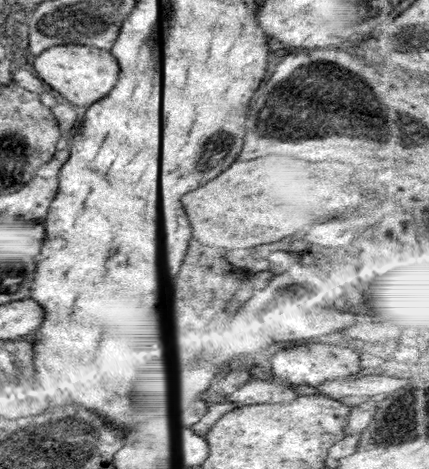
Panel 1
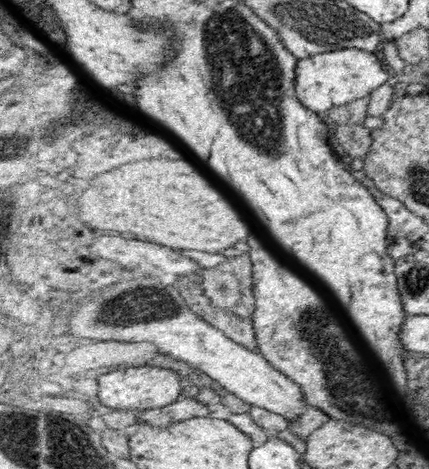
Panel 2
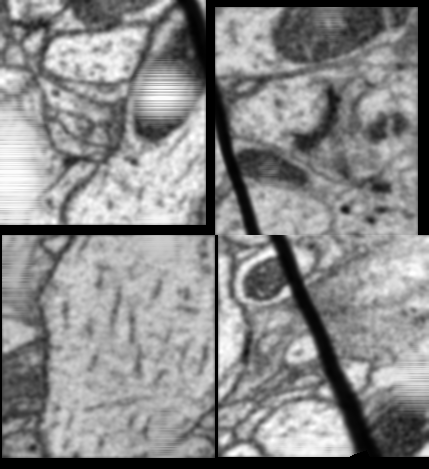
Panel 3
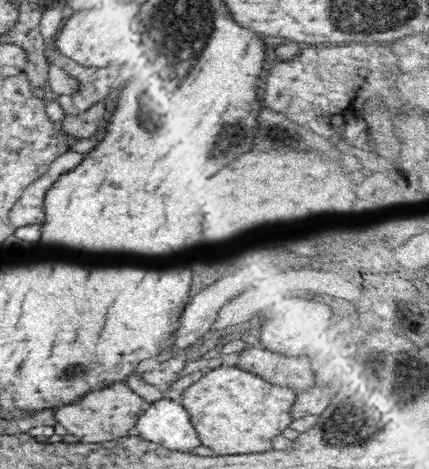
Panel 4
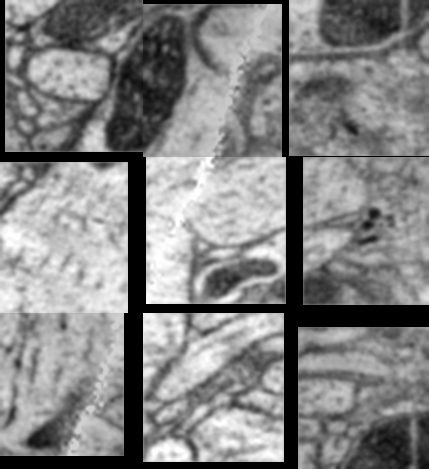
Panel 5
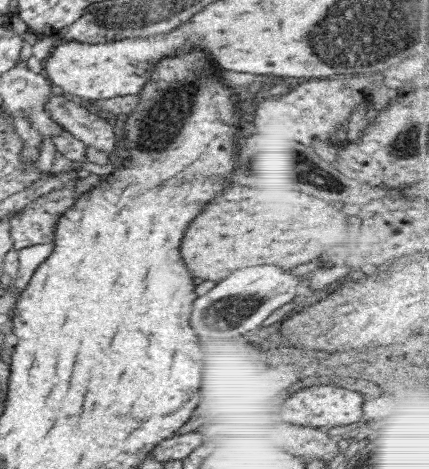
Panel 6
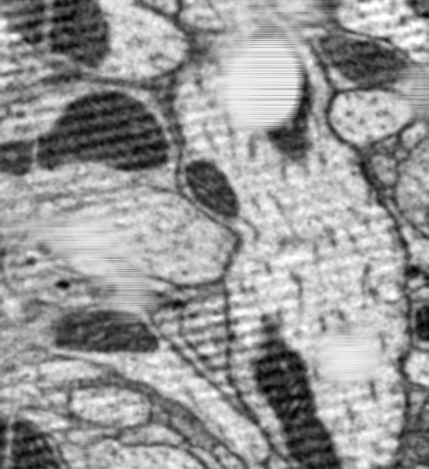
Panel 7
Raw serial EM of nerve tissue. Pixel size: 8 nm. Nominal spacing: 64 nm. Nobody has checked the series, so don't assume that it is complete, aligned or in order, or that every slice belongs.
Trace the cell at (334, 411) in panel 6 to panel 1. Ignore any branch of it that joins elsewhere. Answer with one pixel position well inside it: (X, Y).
(309, 364)

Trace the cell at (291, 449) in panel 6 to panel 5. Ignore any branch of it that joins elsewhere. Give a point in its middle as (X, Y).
(279, 406)

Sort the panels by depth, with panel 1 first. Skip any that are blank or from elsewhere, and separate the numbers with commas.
1, 7, 2, 5, 4, 3, 6

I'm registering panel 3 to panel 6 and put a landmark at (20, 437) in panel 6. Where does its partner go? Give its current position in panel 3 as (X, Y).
(60, 429)

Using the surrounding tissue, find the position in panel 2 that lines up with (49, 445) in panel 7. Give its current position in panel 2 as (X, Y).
(83, 431)

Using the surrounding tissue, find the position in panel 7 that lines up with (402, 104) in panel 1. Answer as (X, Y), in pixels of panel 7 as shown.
(26, 129)

